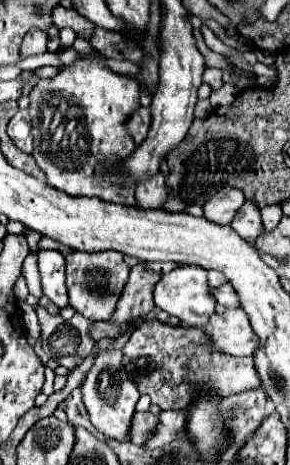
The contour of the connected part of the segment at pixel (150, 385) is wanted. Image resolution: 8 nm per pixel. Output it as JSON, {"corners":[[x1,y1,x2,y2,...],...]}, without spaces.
{"corners":[[144,320,136,326,136,330,130,334,130,340,122,348,124,352,124,368,128,376,136,382,140,394,148,394,152,398,152,404,158,404,162,410,184,410,196,392,196,388,212,388,220,392,220,396,232,396,238,392,248,392,254,388,260,388,260,376,254,368,252,358,238,358,224,352,212,350,212,338,206,336,202,328,188,328,188,326,168,326,158,320]]}

